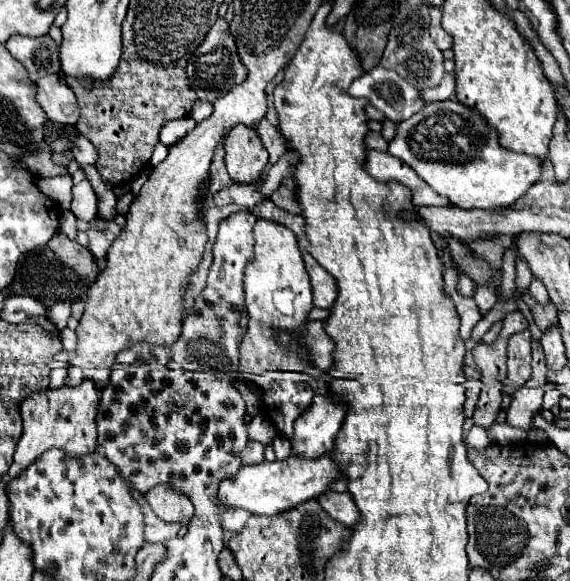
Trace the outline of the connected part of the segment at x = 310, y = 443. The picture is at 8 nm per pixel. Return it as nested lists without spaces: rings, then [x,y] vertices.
[[[315,395],[311,407],[295,421],[291,455],[315,459],[333,449],[333,437],[343,425],[345,407],[331,401],[331,395]]]

